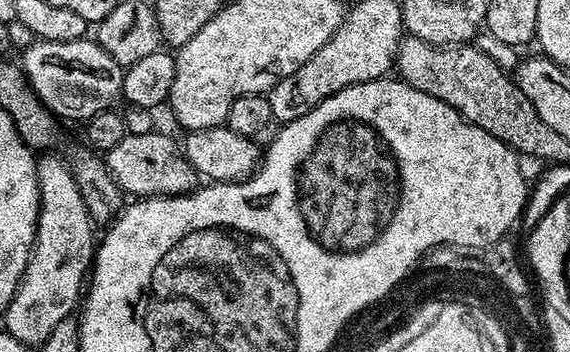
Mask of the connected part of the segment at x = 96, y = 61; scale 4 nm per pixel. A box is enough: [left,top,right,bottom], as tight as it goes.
[22,39,124,123]

